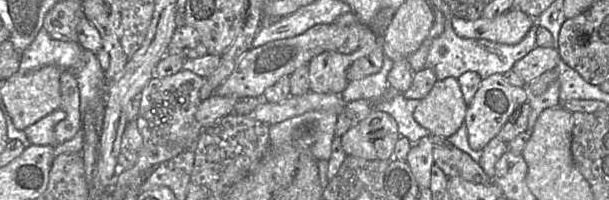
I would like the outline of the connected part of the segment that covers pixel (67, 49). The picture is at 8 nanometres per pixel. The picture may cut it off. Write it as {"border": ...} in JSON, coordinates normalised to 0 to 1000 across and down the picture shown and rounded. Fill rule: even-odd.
{"border":[[[69,135],[57,200],[36,265],[33,345],[57,350],[80,325],[94,330],[102,355],[120,355],[125,375],[131,450],[131,550],[135,565],[133,650],[117,700],[89,730],[90,785],[102,765],[133,765],[138,725],[138,655],[154,650],[158,665],[163,780],[163,705],[169,650],[174,555],[176,415],[172,350],[166,340],[158,265],[135,240],[133,225],[125,210],[107,210],[87,195]]]}

